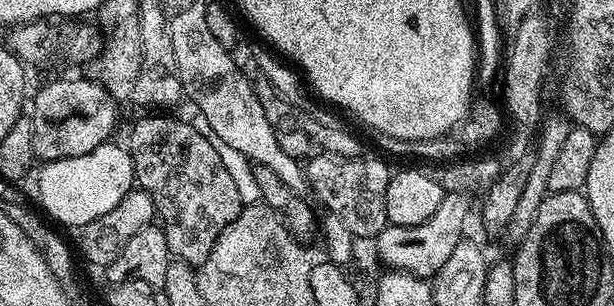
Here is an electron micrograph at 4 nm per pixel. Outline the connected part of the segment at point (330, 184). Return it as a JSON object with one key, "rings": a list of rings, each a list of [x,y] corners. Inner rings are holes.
{"rings":[[[319,153],[304,163],[305,180],[308,189],[326,207],[328,213],[334,214],[353,233],[354,239],[376,239],[389,225],[387,216],[387,184],[391,169],[384,162],[386,159],[365,158],[366,156],[335,156]]]}

